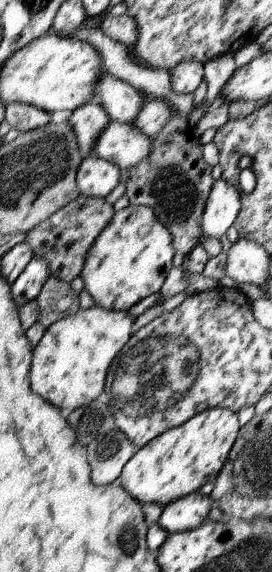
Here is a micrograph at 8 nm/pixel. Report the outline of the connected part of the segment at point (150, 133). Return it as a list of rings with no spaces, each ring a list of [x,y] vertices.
[[[147,99],[138,110],[131,127],[137,127],[147,137],[154,137],[177,114],[174,110],[175,107],[170,107],[164,100]]]

